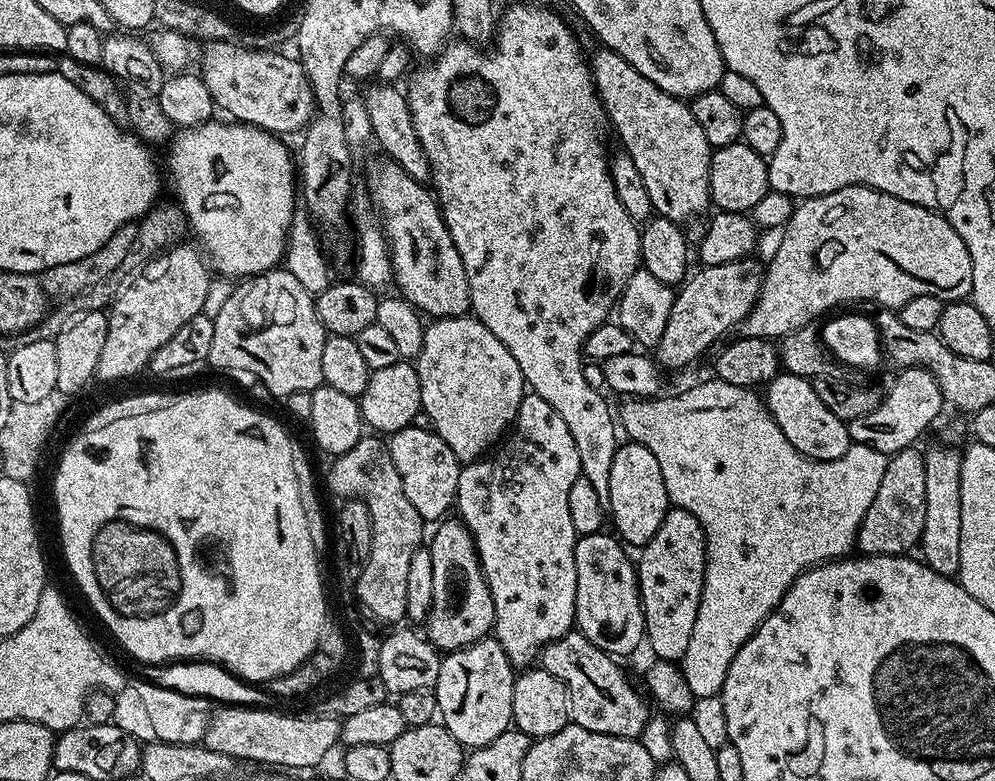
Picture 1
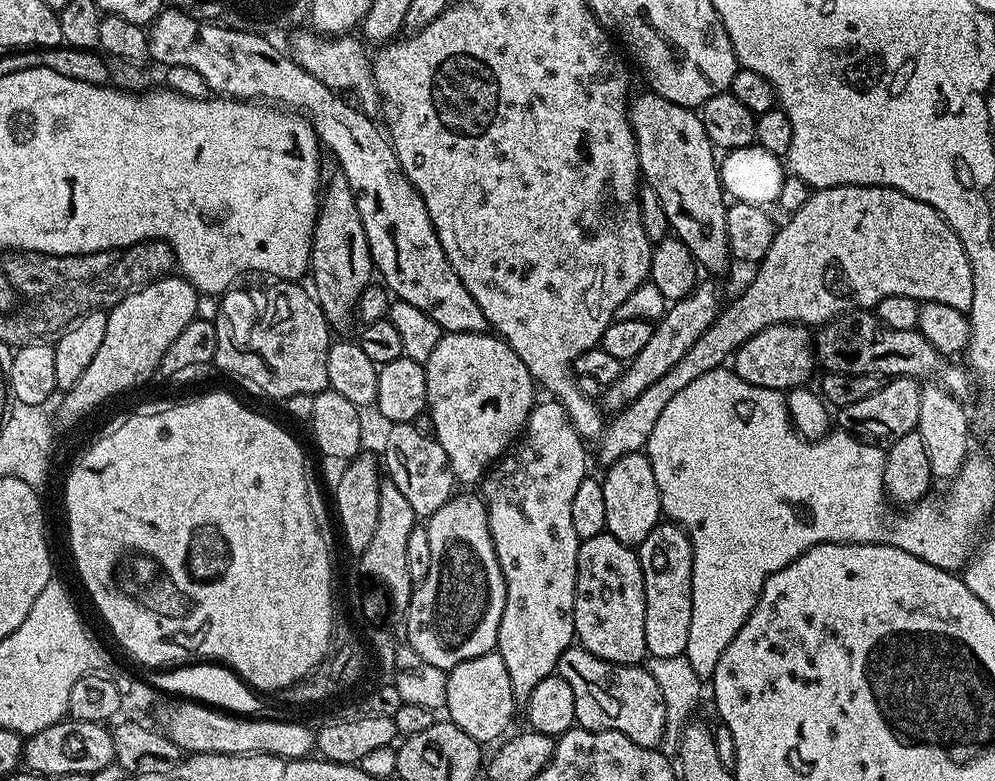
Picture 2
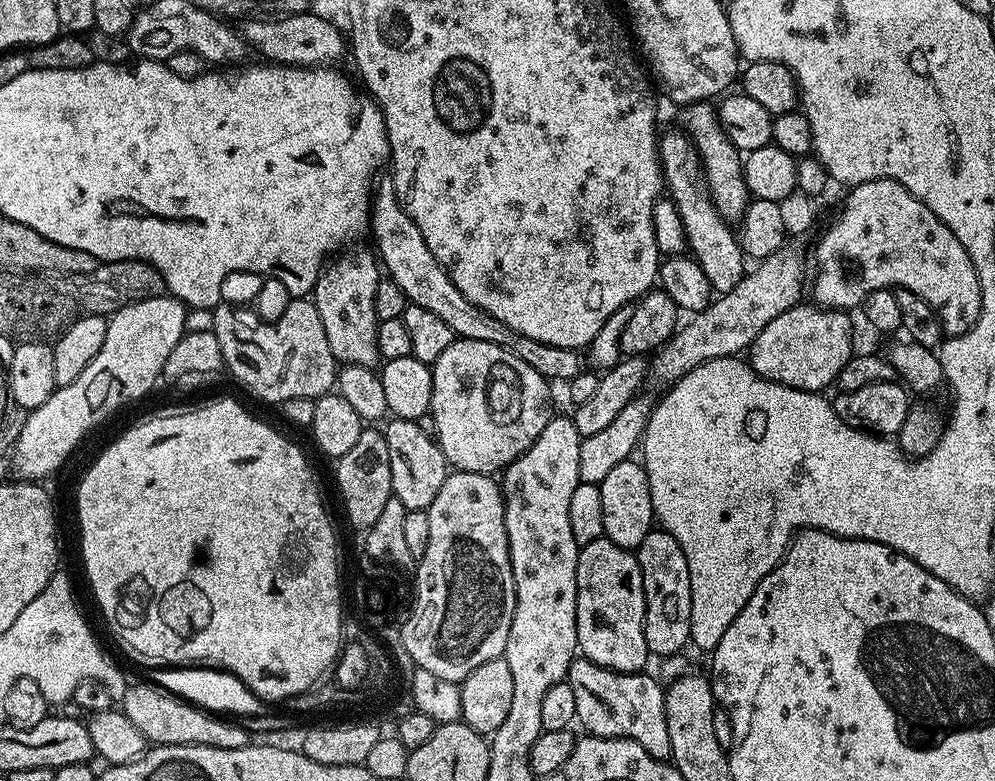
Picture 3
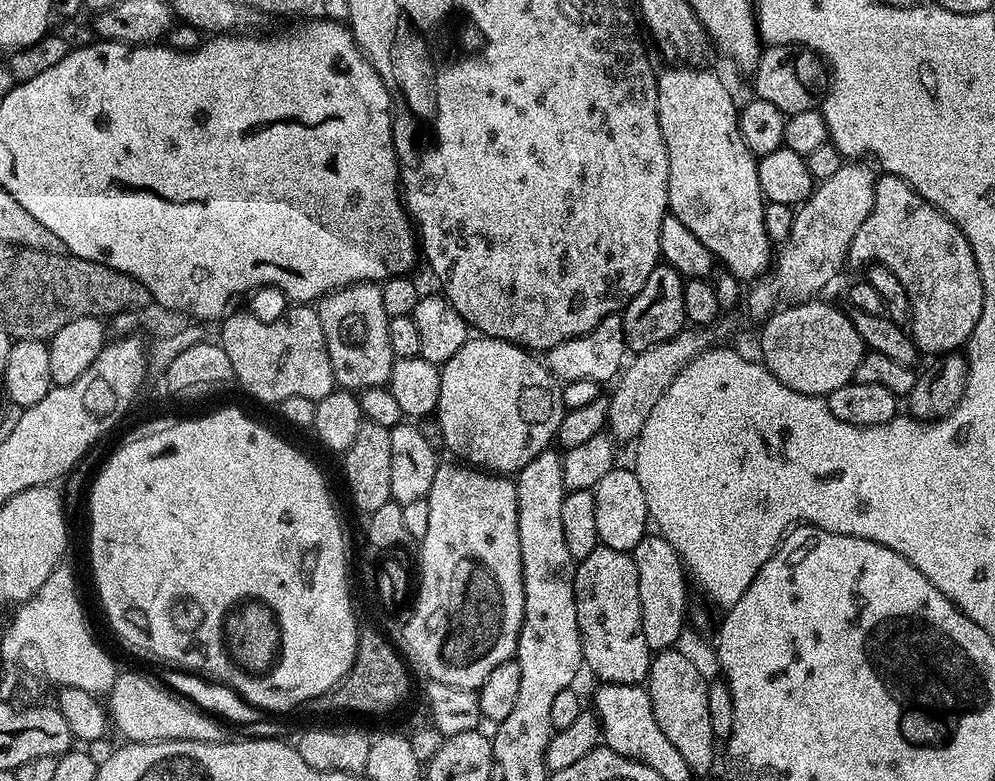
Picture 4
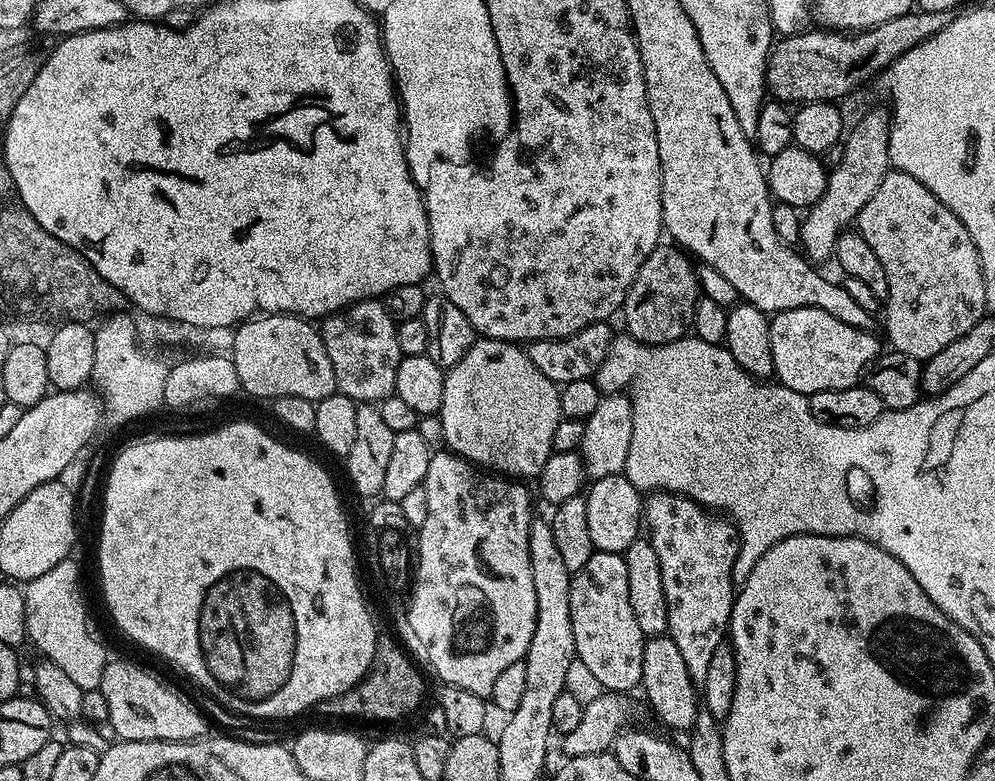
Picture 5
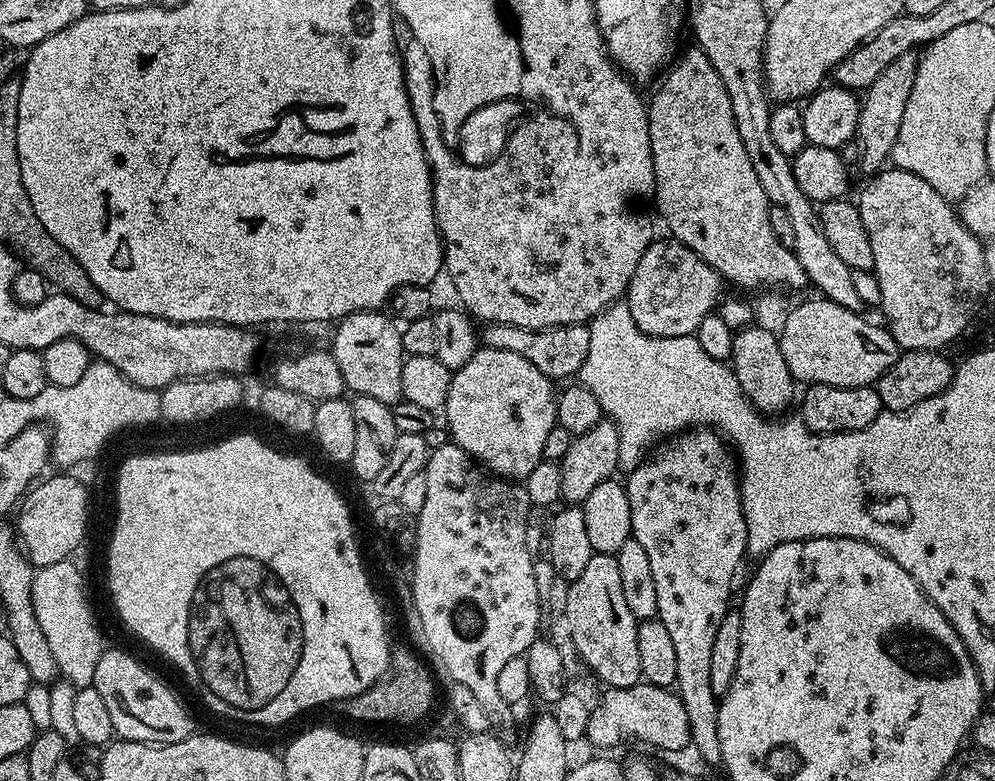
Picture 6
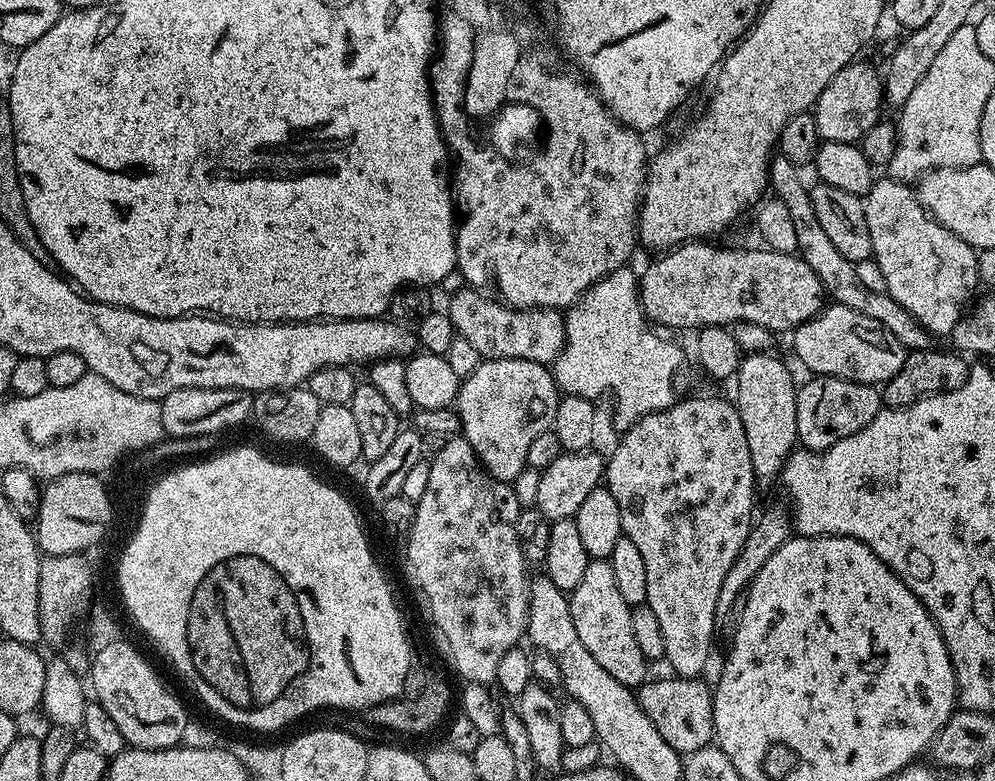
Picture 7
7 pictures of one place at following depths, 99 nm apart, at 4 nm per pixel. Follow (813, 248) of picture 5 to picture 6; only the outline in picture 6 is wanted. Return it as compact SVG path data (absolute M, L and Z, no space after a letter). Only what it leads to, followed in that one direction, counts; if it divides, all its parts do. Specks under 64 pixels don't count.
M915 51L902 54L902 58L894 58L894 62L890 62L890 66L886 66L886 70L882 70L882 74L878 74L878 78L874 78L874 82L870 82L870 86L863 89L855 139L860 140L860 164L868 174L881 171L889 163L898 130L902 130L902 117L906 114L906 102L910 102L910 90L914 90L917 67L918 56Z

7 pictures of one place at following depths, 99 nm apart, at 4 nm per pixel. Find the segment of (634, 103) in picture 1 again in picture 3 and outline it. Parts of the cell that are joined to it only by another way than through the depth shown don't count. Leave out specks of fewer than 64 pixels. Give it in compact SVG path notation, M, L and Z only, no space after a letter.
M682 130L668 132L659 137L660 168L664 172L667 195L676 203L678 214L682 216L682 226L686 230L691 255L700 263L713 293L723 294L734 290L742 282L746 271L746 257L737 233L713 206L712 196L703 180L699 156L687 133Z

